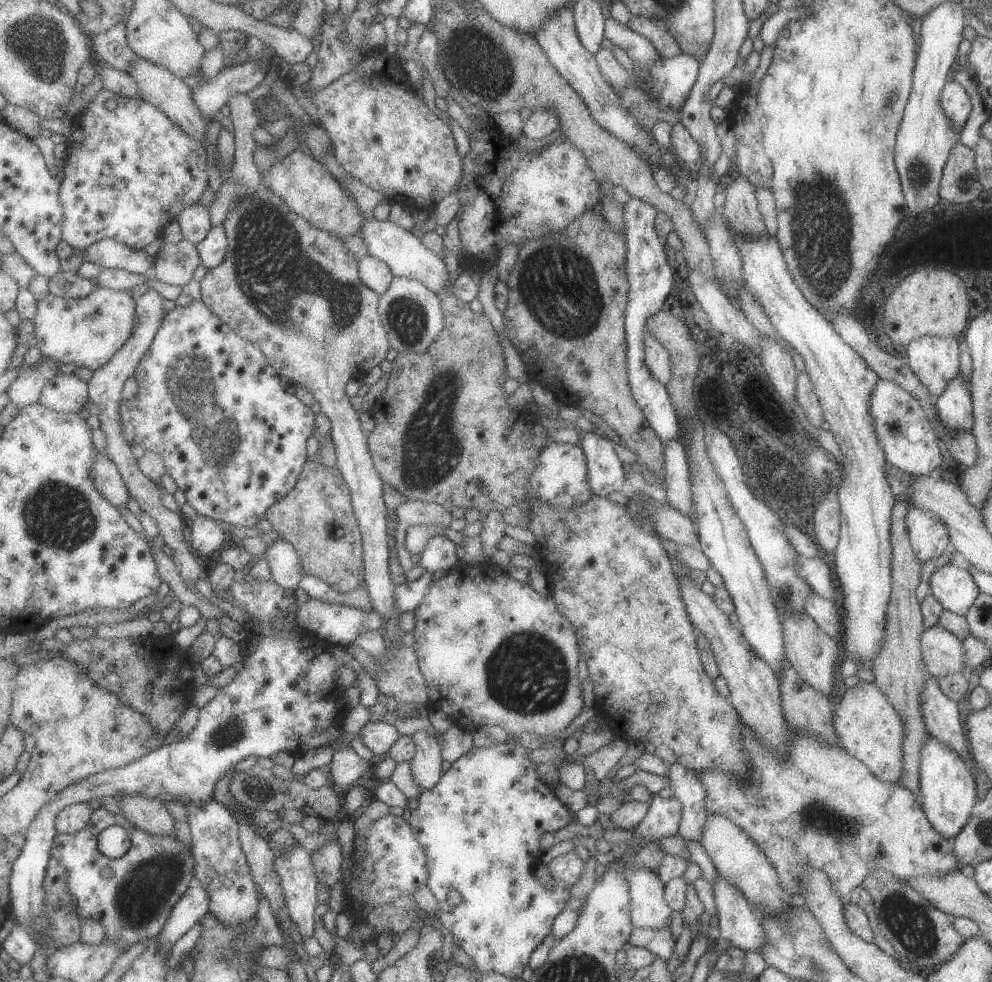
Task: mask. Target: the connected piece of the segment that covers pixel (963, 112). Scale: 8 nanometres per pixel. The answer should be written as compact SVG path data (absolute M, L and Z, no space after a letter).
M954 80L944 84L940 92L939 102L953 130L959 134L969 118L969 112L971 112L969 96L963 87Z

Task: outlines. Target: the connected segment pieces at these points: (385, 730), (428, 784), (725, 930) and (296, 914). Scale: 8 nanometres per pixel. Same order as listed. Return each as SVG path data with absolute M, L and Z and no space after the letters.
M369 720L357 737L363 739L365 746L376 754L376 760L380 760L387 756L390 748L401 735L391 724Z
M426 731L416 732L412 737L418 746L418 753L411 762L409 776L423 794L435 788L444 777L442 746L440 740L432 738Z
M717 872L712 882L712 889L719 929L719 936L714 940L715 946L719 951L729 946L736 946L745 952L751 951L760 954L764 943L764 932L743 893L736 886L733 886L723 875L719 874L719 872Z
M298 844L288 855L276 856L276 869L281 877L290 915L302 938L313 938L315 936L317 920L315 910L320 904L318 899L319 891L317 892L320 880L317 878L315 864L313 864L310 855L311 853L305 847Z

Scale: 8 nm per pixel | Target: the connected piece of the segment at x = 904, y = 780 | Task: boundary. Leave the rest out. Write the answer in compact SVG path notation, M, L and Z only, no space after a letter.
M895 498L890 516L890 549L892 552L891 588L887 605L886 623L884 626L884 641L879 654L872 662L873 683L887 697L889 704L895 709L897 716L902 720L904 735L902 738L902 769L896 780L899 786L906 788L914 796L915 802L920 806L922 796L920 793L919 765L920 750L924 740L928 737L925 723L922 719L920 706L920 692L928 677L928 670L923 664L920 653L920 634L925 628L920 611L920 603L915 598L915 587L920 583L922 564L915 558L914 550L908 541L908 532L905 526L905 515L909 508L906 498Z

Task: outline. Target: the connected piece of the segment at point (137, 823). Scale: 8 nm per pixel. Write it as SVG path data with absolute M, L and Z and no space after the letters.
M128 795L119 799L122 800L123 816L137 830L158 837L175 839L177 836L175 818L161 799L144 797L143 795Z

